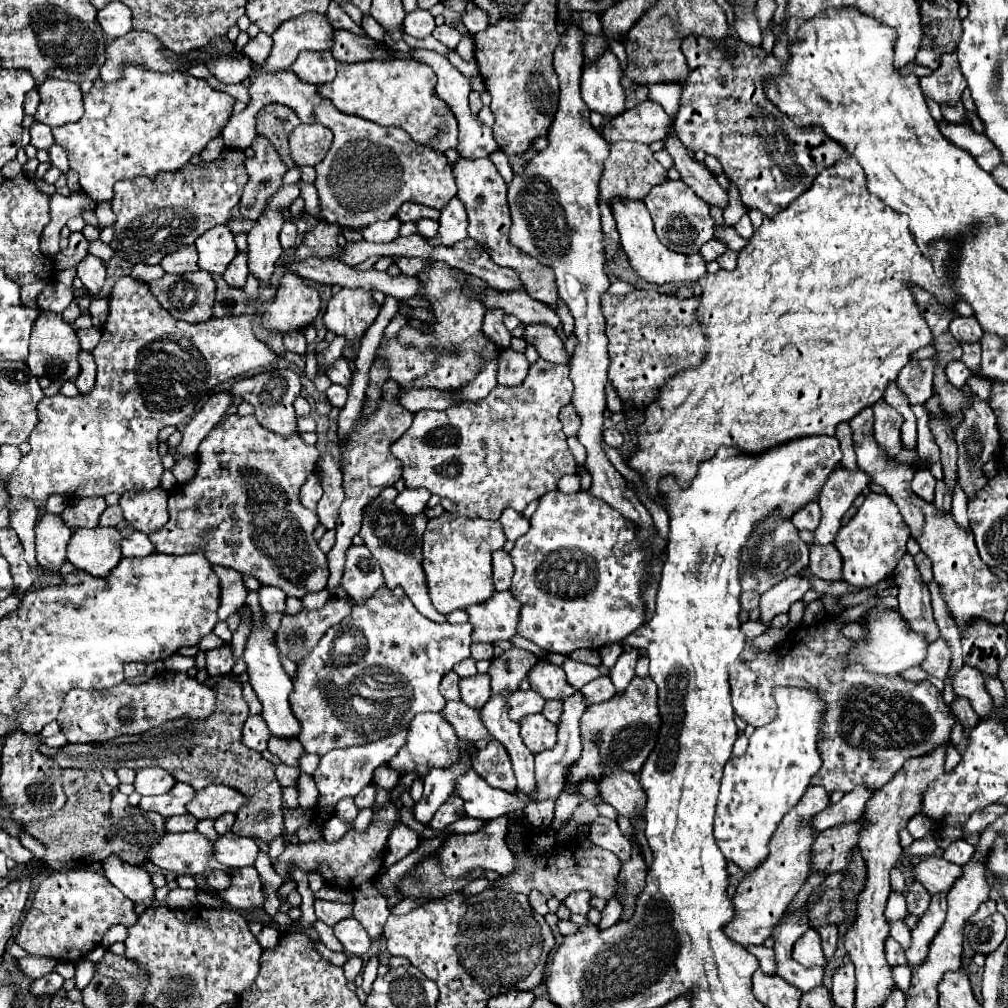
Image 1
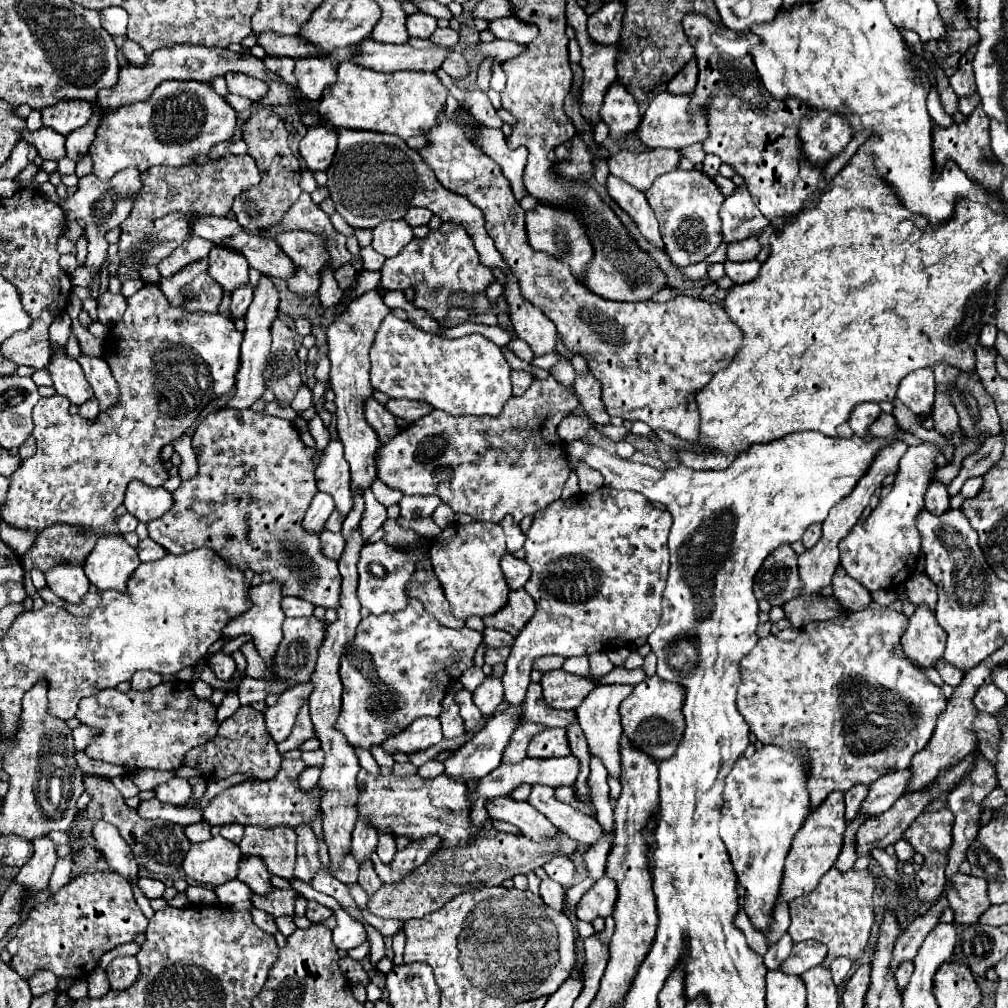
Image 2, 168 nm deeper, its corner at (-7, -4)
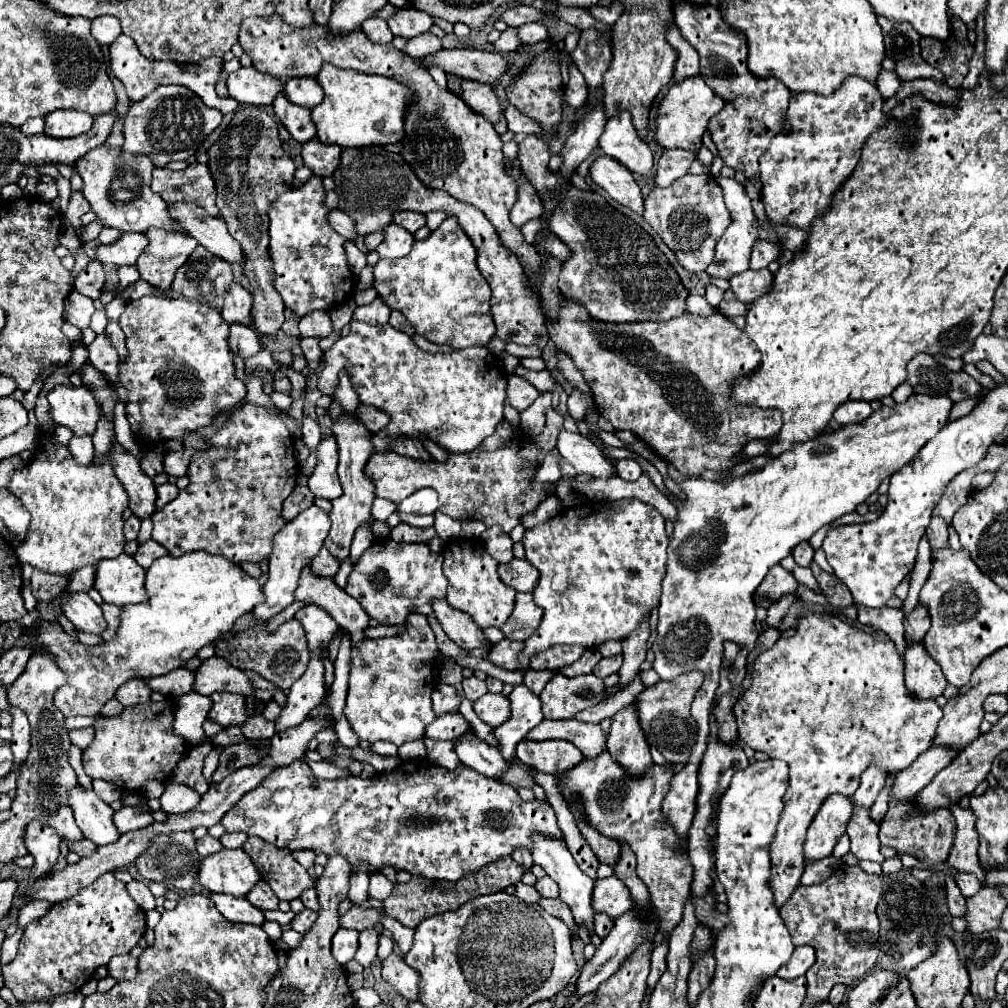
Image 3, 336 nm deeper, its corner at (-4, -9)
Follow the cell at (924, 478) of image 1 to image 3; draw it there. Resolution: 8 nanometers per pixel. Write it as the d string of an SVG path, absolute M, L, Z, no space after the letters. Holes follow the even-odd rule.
M937 516L931 518L931 524L927 528L927 538L929 538L933 550L943 550L949 546L949 532L941 518L937 518Z

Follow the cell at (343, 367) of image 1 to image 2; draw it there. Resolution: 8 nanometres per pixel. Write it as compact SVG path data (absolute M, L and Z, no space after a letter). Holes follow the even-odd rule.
M368 397L364 401L364 415L366 415L366 421L378 433L382 443L388 443L394 435L398 435L398 425L396 425L394 415L390 411L386 411L384 405L380 405L374 397Z

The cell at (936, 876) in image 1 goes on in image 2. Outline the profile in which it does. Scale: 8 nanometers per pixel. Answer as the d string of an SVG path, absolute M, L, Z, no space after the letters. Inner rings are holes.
M952 875L948 881L948 903L954 913L954 921L972 925L990 907L986 895L986 879L972 875Z

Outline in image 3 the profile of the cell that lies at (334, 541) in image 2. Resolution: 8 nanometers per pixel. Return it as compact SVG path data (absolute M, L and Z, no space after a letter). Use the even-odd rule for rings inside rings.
M321 548L321 552L311 560L309 568L311 568L311 572L313 572L315 576L333 578L333 576L337 574L337 570L339 570L339 562L337 562L337 558L333 558L333 556L327 552L327 548Z

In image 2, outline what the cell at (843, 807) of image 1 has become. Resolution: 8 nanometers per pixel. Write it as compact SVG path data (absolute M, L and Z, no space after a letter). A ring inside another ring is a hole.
M894 771L894 773L880 777L876 783L870 785L870 793L862 801L856 817L880 815L888 811L896 803L896 799L904 795L908 779L910 779L910 771Z

